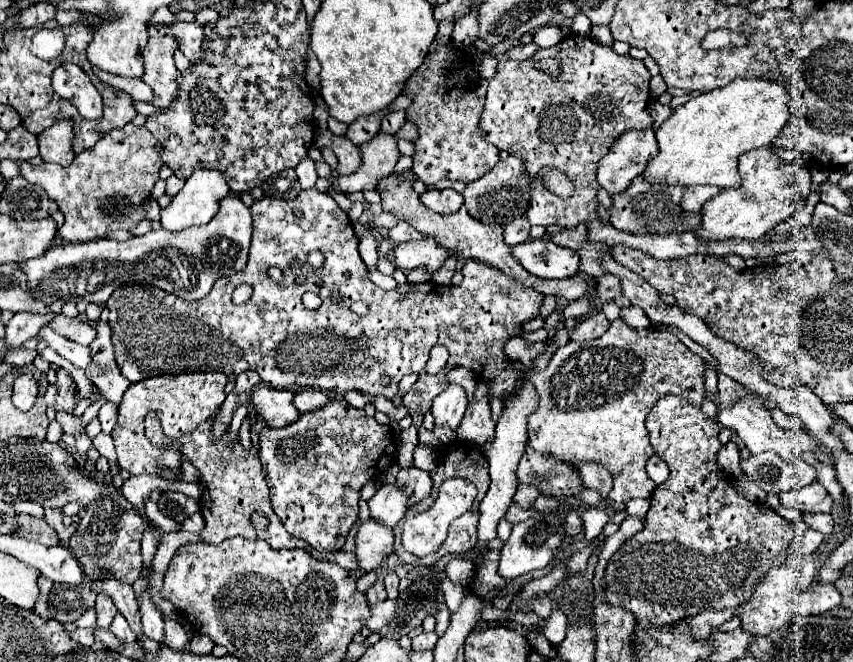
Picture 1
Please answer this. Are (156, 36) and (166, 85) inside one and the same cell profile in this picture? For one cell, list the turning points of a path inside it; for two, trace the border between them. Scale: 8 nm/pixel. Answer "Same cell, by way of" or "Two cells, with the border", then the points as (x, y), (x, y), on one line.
Same cell, by way of (161, 61)

